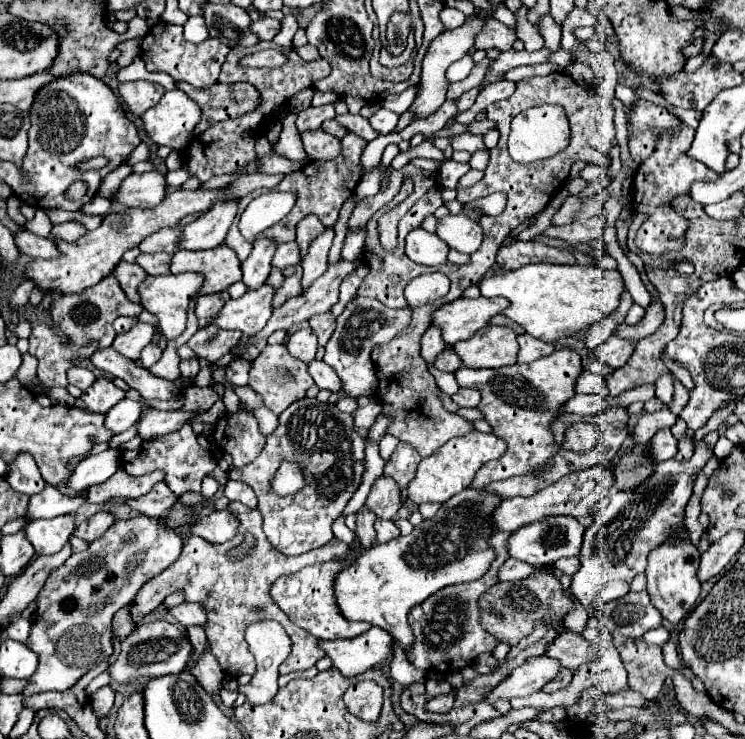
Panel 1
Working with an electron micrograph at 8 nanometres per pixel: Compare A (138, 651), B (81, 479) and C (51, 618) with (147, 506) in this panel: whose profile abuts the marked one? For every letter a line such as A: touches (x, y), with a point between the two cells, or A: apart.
A: apart
B: apart
C: touches (149, 516)

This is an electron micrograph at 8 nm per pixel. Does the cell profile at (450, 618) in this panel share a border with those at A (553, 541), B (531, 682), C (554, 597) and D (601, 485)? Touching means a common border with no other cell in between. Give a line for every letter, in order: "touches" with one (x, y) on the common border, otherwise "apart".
A: touches (506, 546)
B: apart
C: touches (481, 613)
D: touches (502, 531)

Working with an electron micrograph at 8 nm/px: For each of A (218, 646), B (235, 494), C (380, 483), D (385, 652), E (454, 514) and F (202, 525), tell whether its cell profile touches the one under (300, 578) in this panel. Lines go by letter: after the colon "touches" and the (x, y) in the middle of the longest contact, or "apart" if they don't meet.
A: touches (282, 610)
B: apart
C: apart
D: touches (344, 638)
E: touches (338, 606)
F: apart

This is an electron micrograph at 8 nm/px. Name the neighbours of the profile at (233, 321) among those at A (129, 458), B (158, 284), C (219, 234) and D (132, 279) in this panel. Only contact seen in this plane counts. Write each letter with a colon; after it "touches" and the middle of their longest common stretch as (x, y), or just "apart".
A: apart
B: apart
C: apart
D: apart

